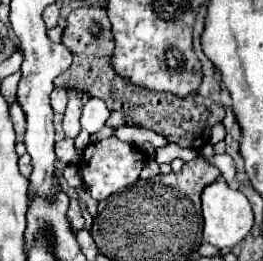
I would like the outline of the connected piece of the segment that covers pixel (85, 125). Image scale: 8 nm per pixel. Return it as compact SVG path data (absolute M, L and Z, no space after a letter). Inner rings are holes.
M90 97L90 101L82 107L82 117L80 117L80 125L82 129L86 129L90 135L98 133L106 119L110 117L110 111L106 109L106 103L102 99L94 99Z

